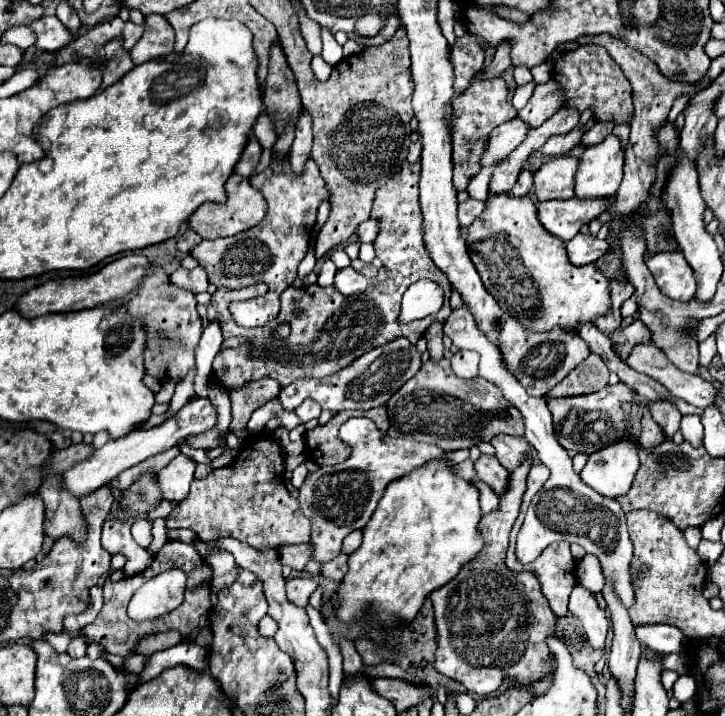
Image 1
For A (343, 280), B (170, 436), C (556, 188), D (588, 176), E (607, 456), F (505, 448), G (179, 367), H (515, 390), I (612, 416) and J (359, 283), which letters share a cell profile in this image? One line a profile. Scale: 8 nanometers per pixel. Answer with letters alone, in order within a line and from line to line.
A J
B
C
D
E
F
G
H
I

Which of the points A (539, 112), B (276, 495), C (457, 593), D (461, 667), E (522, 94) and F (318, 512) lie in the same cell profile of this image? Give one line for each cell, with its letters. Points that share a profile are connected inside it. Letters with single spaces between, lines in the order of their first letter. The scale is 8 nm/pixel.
A
B
C D
E
F

